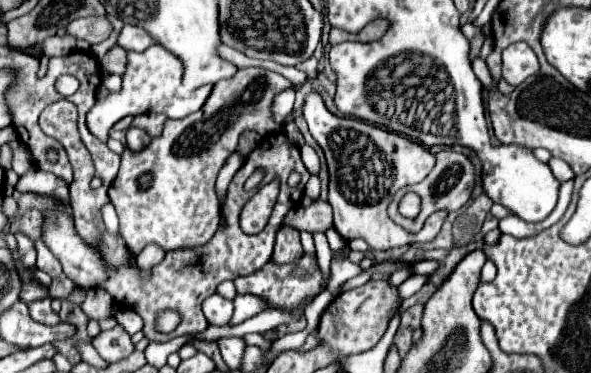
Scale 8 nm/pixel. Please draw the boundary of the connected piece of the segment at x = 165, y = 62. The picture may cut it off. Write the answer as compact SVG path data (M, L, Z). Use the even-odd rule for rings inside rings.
M152 45L142 53L128 53L128 65L122 75L122 91L110 93L106 99L96 101L96 105L90 109L86 123L88 129L102 141L106 141L110 127L126 117L126 115L142 115L142 113L164 113L172 119L182 119L202 107L202 103L208 99L212 91L212 85L200 87L196 91L184 91L182 89L182 62L164 47Z

